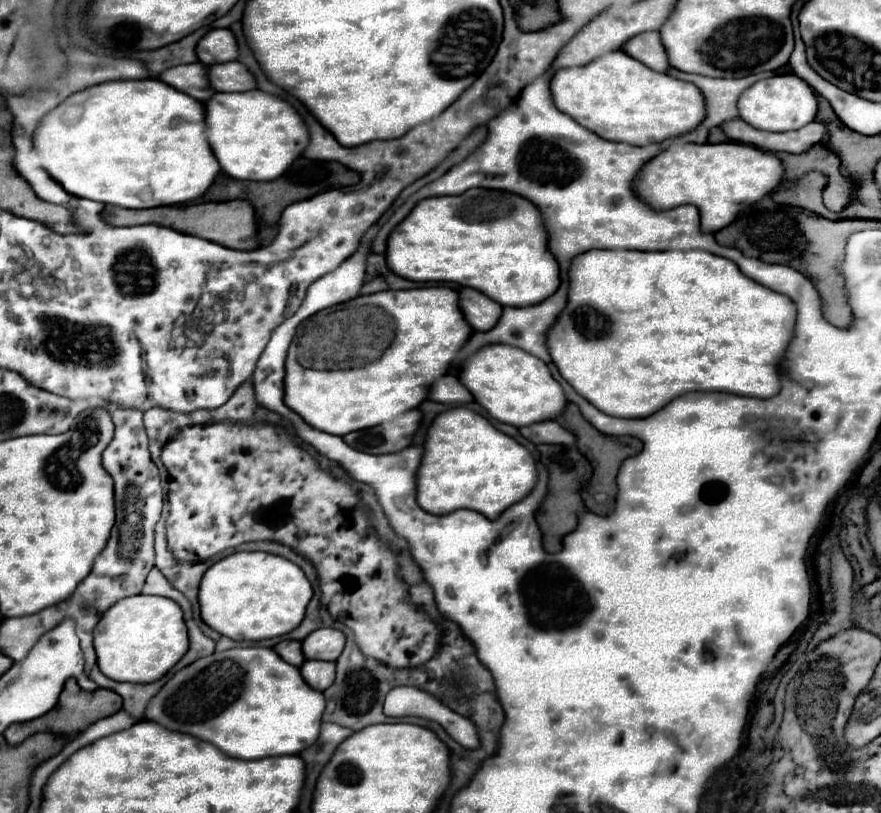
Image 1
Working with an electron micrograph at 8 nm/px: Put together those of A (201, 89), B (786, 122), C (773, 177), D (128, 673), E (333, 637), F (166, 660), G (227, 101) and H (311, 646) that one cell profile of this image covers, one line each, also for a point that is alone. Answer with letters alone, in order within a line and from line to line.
A
B
C
D F
E H
G

